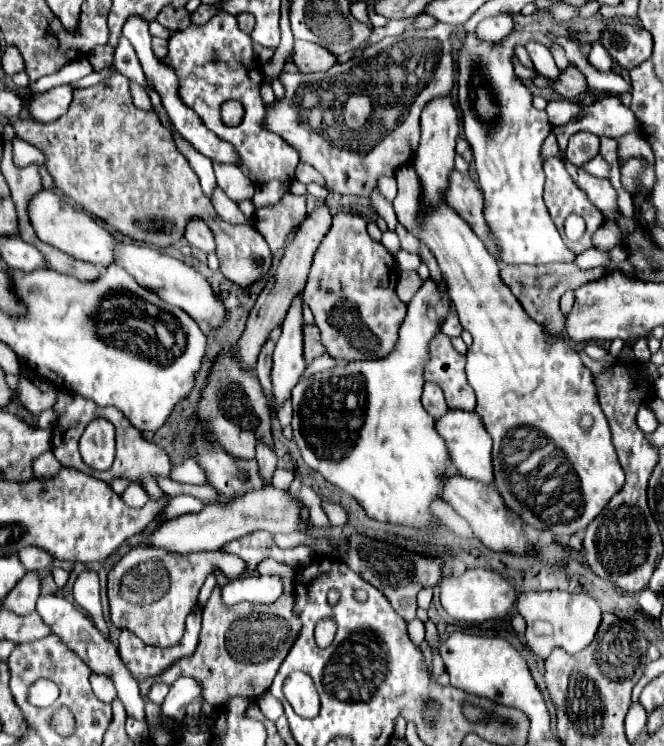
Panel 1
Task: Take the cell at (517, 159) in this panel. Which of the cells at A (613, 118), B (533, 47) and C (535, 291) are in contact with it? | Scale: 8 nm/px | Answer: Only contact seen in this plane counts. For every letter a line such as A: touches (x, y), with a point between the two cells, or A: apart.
A: touches (612, 93)
B: touches (539, 43)
C: touches (536, 264)

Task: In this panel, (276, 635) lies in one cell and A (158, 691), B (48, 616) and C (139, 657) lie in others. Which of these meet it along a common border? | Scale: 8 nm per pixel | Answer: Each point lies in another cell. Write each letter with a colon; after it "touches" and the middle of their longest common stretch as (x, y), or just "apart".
A: touches (150, 688)
B: touches (143, 700)
C: touches (182, 657)

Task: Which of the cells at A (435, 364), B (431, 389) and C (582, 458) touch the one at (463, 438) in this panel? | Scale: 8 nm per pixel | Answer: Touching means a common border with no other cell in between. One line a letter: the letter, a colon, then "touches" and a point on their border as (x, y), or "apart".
A: touches (461, 409)
B: touches (442, 415)
C: touches (492, 443)

